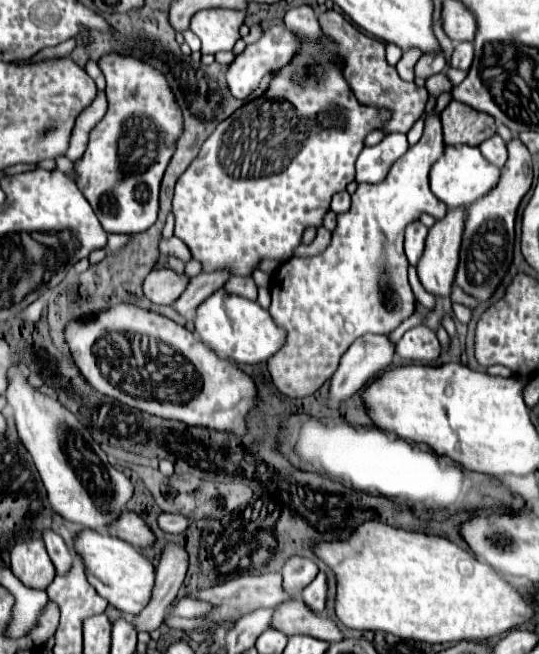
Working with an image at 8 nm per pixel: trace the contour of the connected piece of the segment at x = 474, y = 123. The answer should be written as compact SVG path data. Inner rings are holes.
M450 101L450 105L442 111L442 125L444 141L450 145L468 143L472 147L478 147L482 141L496 135L494 117L476 111L460 101Z

